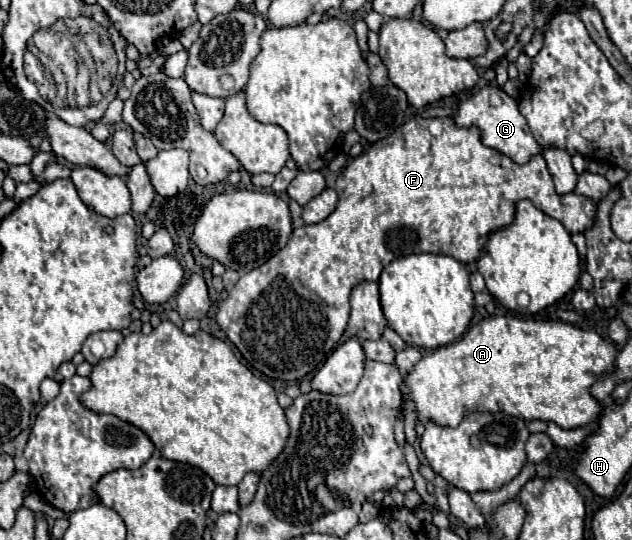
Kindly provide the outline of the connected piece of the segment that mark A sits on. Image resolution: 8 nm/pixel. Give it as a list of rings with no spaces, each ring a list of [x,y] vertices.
[[[486,316],[474,324],[460,340],[448,346],[440,346],[426,354],[414,368],[402,378],[400,390],[404,400],[412,400],[416,406],[418,422],[436,422],[440,426],[456,428],[470,412],[498,412],[498,408],[510,416],[518,416],[526,422],[544,420],[556,422],[560,428],[574,430],[596,422],[600,406],[590,396],[588,388],[604,372],[614,370],[616,348],[604,342],[596,332],[580,330],[568,322],[558,320],[524,320],[516,316]]]

